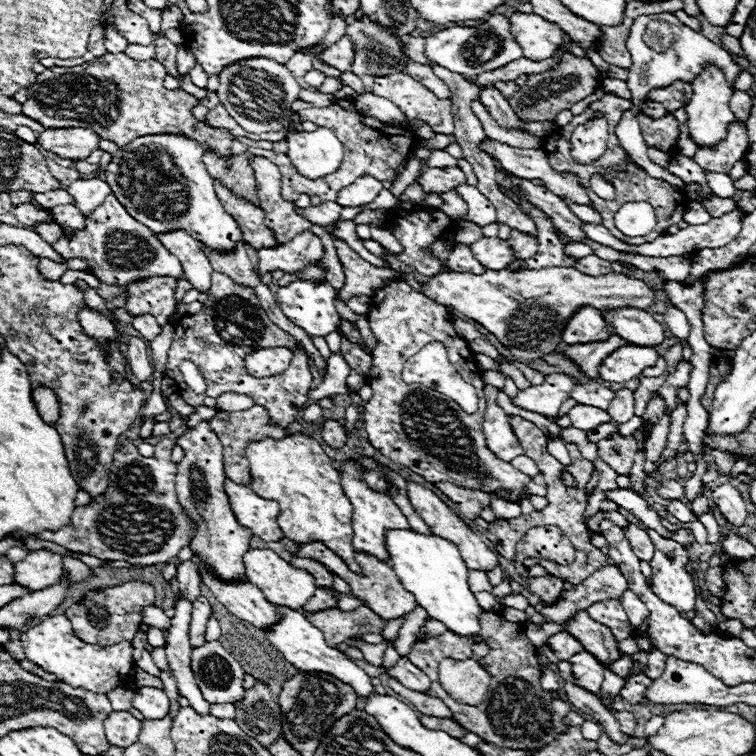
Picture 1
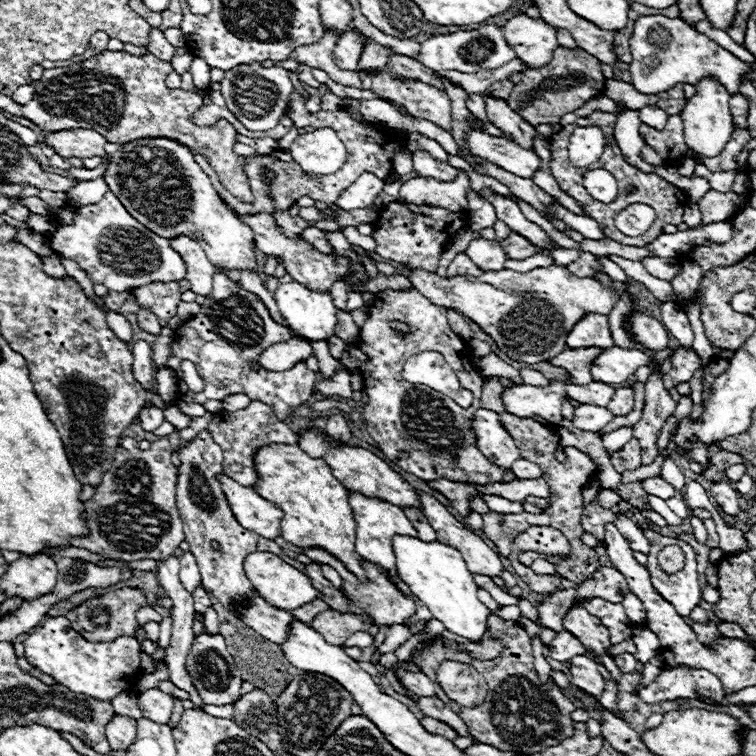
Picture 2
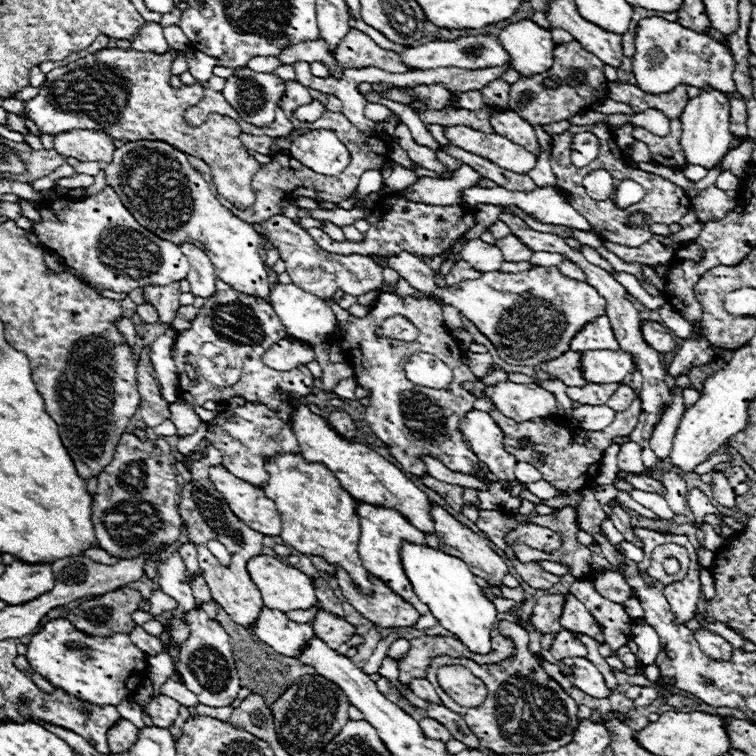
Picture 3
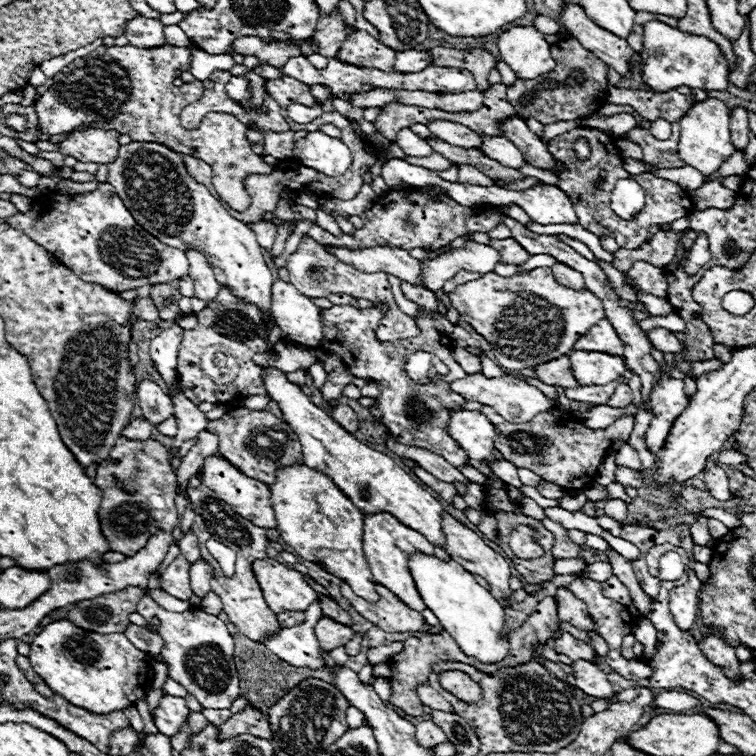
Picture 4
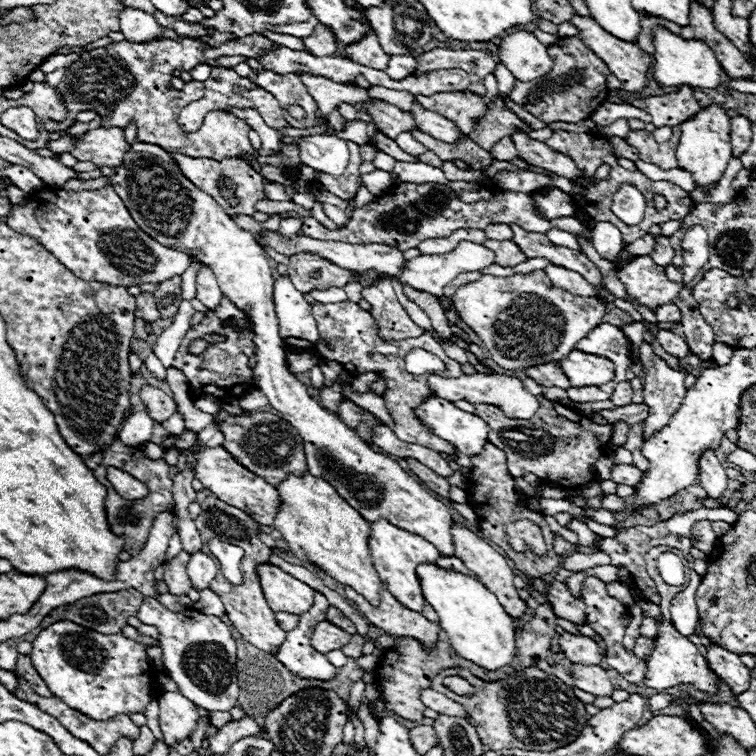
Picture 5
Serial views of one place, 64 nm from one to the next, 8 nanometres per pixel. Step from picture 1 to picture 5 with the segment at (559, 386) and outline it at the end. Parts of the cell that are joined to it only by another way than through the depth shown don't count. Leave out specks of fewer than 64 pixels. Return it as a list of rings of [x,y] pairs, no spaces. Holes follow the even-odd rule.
[[[474,374],[474,376],[460,376],[460,378],[442,378],[442,376],[428,376],[428,386],[432,388],[432,392],[438,396],[438,398],[444,398],[444,400],[466,400],[466,402],[480,402],[480,404],[494,404],[494,406],[500,406],[502,412],[506,412],[506,416],[510,418],[522,418],[522,420],[528,420],[538,408],[540,408],[540,402],[528,394],[522,386],[522,382],[518,378],[512,378],[512,376],[500,376],[500,374]]]

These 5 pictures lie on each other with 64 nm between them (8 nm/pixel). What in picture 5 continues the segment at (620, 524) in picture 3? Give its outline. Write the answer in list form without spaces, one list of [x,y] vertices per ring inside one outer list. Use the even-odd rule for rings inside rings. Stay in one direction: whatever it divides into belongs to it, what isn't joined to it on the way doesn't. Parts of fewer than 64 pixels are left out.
[[[602,494],[600,500],[602,500],[602,506],[606,510],[610,510],[610,512],[620,512],[624,508],[624,500],[618,498],[618,496],[614,496],[614,494]]]

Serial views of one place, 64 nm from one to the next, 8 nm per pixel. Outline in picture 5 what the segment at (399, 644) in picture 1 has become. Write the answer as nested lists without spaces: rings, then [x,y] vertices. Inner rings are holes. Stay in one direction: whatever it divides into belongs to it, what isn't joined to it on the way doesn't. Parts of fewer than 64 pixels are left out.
[[[386,520],[372,522],[370,526],[372,526],[372,534],[368,540],[368,548],[370,548],[372,562],[376,566],[376,572],[388,584],[388,590],[396,596],[396,600],[400,600],[400,604],[404,604],[408,610],[422,612],[424,596],[422,596],[422,588],[420,588],[420,578],[416,574],[416,566],[422,562],[436,564],[440,558],[438,550],[430,542],[426,542],[424,538],[410,534],[406,530],[400,530],[396,526],[388,524]]]

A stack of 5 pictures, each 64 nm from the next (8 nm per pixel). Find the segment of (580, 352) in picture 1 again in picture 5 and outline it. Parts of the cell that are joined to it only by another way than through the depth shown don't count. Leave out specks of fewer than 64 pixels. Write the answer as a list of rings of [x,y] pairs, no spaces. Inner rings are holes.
[[[552,362],[550,364],[540,364],[540,366],[530,366],[524,370],[524,374],[528,378],[532,378],[536,384],[544,386],[544,388],[550,388],[550,386],[558,386],[558,388],[570,388],[568,384],[568,378],[564,376],[562,370],[558,370]]]

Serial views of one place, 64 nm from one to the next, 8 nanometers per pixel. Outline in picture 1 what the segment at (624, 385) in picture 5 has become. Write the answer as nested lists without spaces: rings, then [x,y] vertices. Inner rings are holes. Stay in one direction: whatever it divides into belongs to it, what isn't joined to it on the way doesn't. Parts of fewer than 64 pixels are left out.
[[[622,388],[616,392],[612,404],[608,406],[608,414],[612,416],[612,422],[622,424],[628,422],[634,416],[634,394],[628,388]]]

